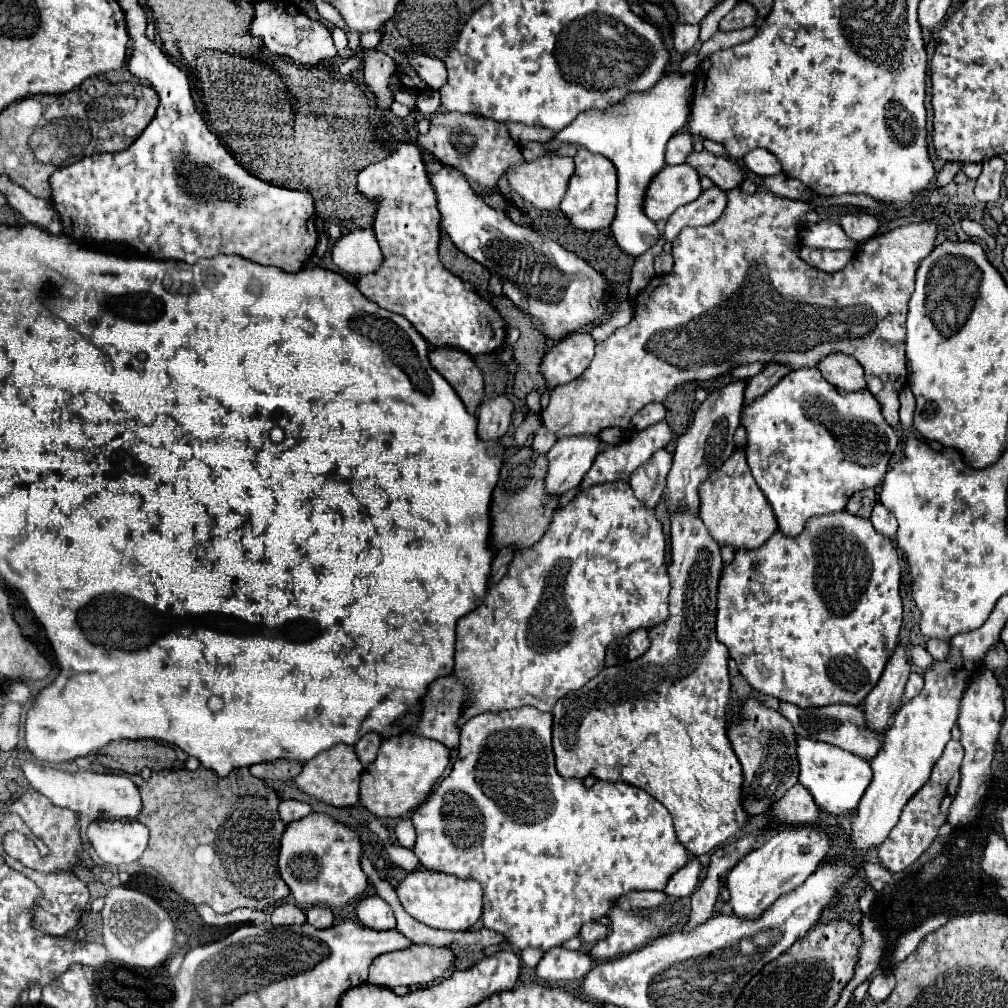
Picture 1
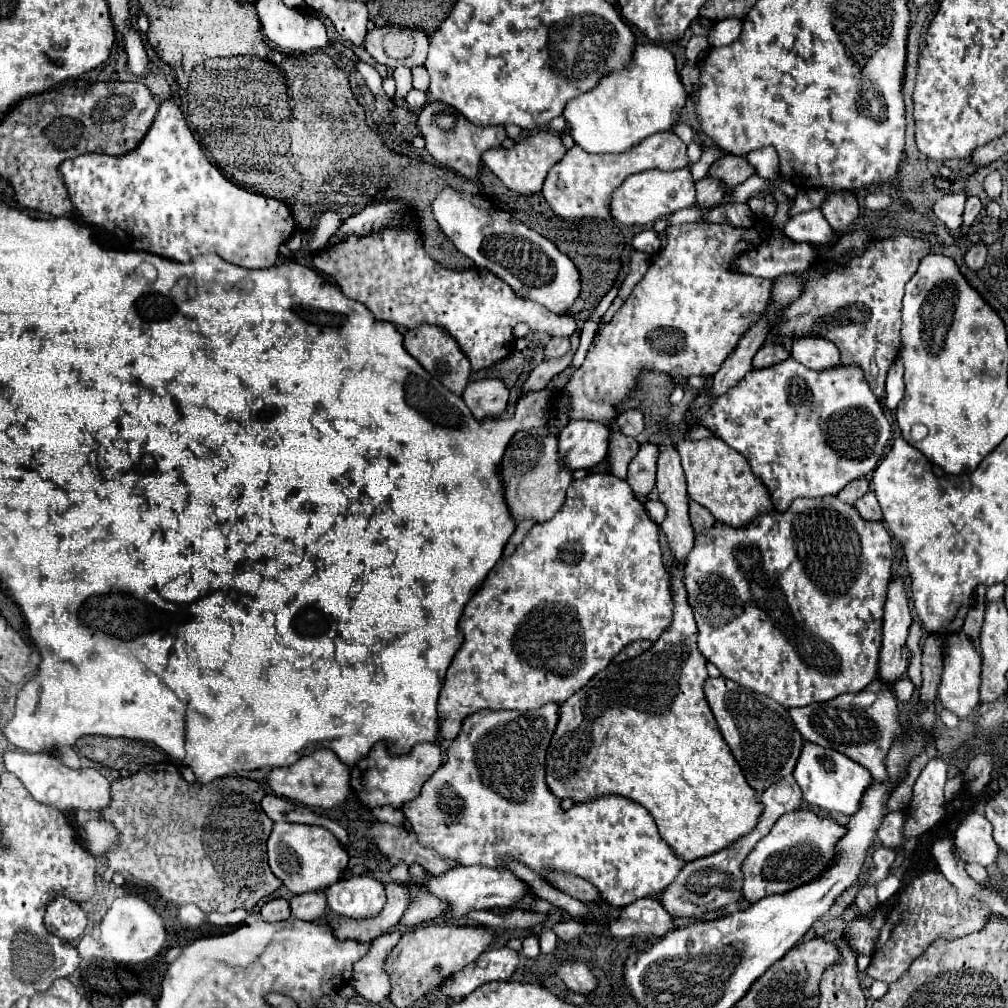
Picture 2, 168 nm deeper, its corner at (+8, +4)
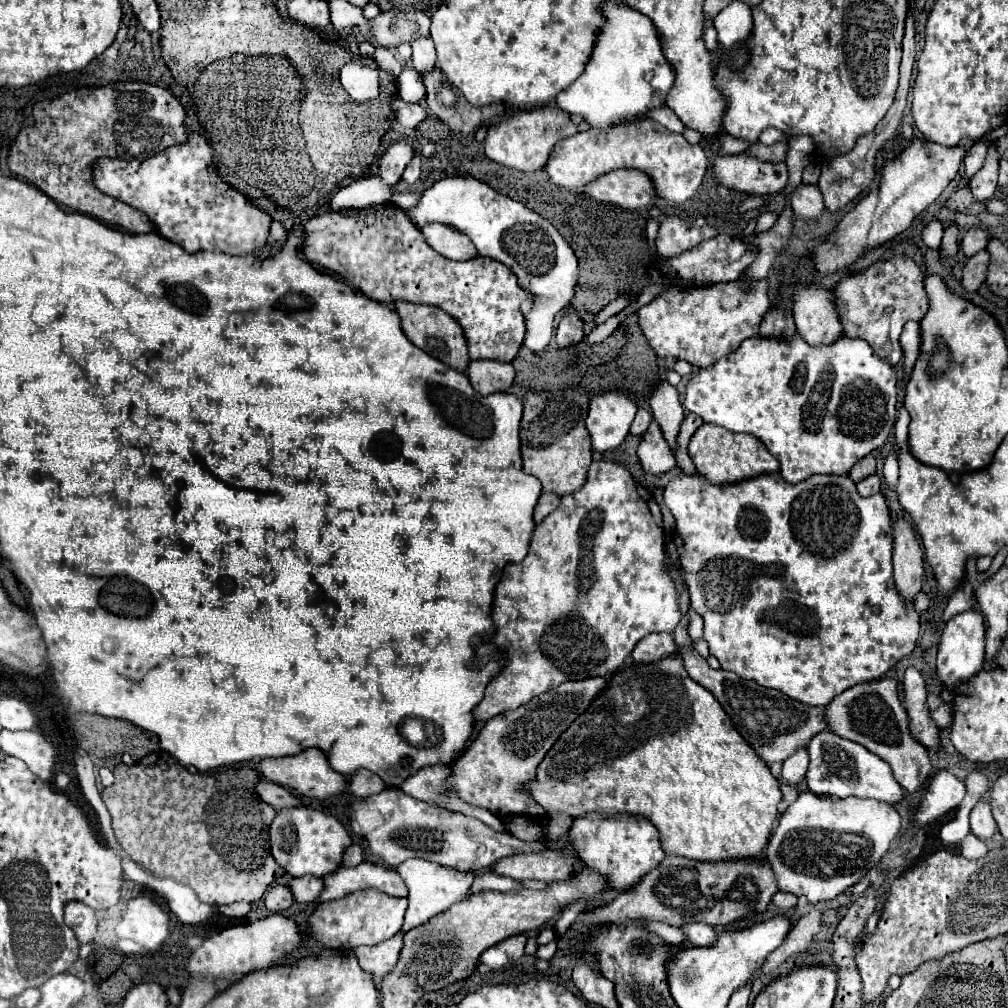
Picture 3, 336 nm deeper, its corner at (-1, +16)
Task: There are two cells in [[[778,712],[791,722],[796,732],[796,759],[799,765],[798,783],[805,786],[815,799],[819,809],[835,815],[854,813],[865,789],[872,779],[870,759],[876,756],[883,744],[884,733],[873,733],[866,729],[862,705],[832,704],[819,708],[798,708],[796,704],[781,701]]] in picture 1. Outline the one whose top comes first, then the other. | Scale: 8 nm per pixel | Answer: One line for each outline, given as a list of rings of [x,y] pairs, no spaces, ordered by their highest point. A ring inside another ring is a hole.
[[[781,701],[778,712],[791,722],[796,735],[839,746],[870,761],[883,744],[884,733],[873,733],[866,729],[862,705],[832,704],[819,708],[798,708],[796,704]]]
[[[796,735],[796,759],[799,765],[798,783],[805,786],[819,809],[835,815],[854,813],[872,779],[870,761],[826,742]]]

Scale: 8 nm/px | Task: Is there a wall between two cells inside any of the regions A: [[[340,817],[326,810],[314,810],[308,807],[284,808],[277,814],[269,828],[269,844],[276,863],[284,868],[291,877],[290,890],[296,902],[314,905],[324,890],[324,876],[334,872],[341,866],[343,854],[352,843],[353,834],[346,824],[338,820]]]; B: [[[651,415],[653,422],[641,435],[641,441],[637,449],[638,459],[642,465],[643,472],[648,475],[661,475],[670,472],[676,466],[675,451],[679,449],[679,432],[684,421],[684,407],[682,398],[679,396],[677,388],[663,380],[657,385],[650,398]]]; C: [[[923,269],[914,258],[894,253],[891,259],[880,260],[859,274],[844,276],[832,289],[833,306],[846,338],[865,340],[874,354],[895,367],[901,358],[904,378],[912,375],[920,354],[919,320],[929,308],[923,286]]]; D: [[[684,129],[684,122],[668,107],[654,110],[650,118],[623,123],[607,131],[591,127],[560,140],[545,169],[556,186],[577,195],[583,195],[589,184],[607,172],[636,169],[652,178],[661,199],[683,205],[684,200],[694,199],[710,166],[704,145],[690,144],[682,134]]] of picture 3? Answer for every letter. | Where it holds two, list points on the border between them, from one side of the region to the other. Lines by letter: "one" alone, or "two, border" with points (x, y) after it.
A: two, border (293, 878), (305, 874), (322, 878)
B: two, border (653, 421), (659, 426), (667, 446), (673, 453)
C: two, border (918, 321), (910, 320), (903, 327), (899, 335), (898, 340), (903, 357)
D: two, border (649, 118), (655, 119), (665, 127), (681, 134)

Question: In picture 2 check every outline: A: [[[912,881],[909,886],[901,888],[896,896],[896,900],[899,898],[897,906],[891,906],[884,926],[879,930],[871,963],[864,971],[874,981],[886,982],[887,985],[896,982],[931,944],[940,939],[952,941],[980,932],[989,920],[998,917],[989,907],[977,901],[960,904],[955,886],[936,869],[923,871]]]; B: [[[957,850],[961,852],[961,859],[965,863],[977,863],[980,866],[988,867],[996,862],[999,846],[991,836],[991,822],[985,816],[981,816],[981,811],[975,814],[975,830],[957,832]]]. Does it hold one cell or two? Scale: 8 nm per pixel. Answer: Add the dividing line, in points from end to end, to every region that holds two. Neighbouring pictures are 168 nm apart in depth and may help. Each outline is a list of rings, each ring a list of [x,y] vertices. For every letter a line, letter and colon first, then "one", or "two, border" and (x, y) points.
A: one
B: one

